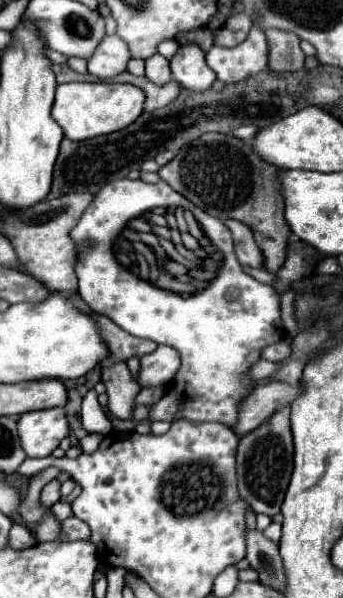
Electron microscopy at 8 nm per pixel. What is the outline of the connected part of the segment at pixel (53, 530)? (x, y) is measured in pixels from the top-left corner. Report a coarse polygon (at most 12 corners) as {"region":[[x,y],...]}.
{"region":[[45,468],[33,476],[19,508],[39,542],[57,540],[61,522],[40,502],[43,486],[59,474]]}

